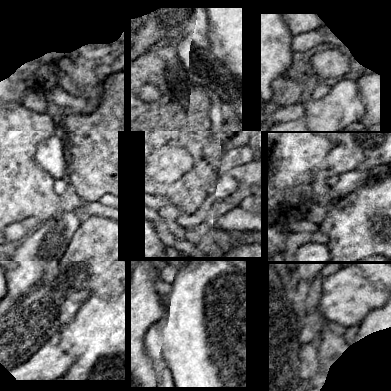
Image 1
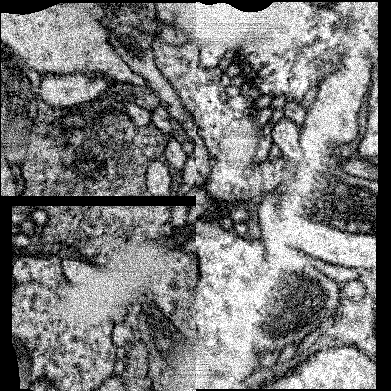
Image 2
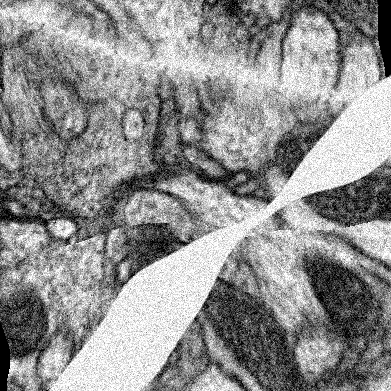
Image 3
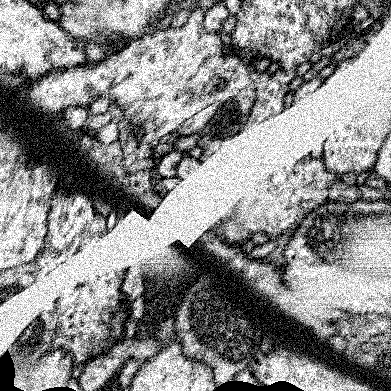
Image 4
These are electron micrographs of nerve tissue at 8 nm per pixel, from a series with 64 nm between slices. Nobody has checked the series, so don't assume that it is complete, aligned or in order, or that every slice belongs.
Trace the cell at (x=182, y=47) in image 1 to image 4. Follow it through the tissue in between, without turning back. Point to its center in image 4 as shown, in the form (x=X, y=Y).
(x=177, y=77)

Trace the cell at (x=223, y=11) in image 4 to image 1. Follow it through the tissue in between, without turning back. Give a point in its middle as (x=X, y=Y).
(x=339, y=161)

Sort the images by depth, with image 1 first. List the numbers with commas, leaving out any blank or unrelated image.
1, 2, 3, 4

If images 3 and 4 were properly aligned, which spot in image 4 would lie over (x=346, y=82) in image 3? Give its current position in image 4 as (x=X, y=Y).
(x=388, y=156)

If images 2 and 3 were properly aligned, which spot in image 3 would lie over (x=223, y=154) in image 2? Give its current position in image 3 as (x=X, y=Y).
(x=217, y=109)

